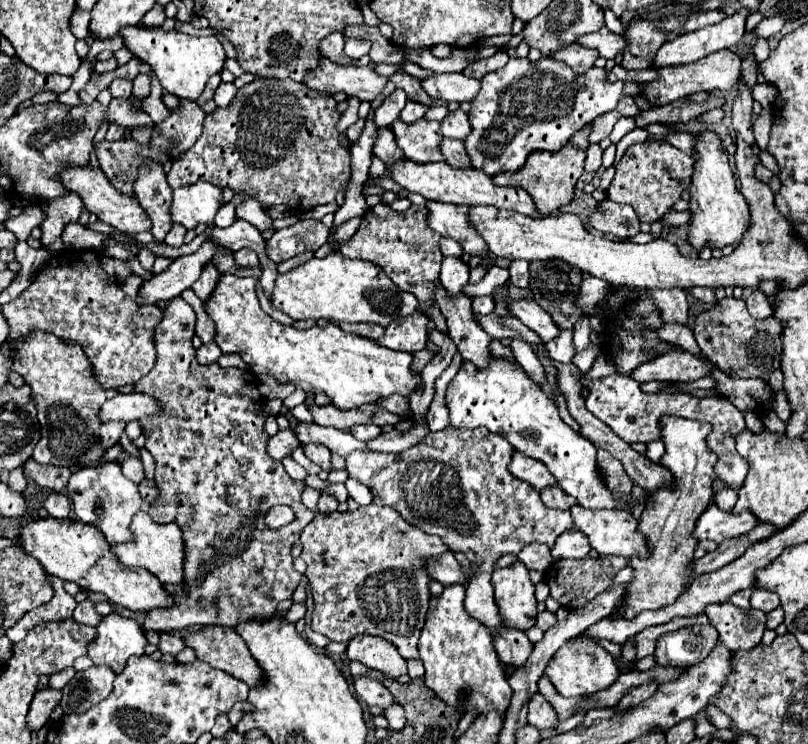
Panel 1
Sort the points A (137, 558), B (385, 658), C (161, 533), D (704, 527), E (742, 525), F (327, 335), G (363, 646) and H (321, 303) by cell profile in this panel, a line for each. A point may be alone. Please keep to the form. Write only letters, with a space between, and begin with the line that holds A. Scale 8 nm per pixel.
A C
B G
D E
F
H

